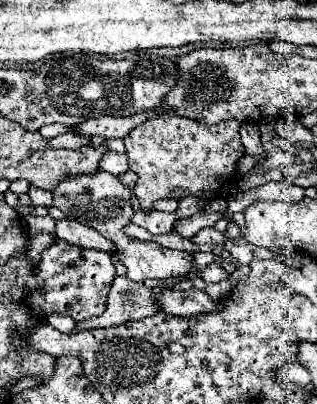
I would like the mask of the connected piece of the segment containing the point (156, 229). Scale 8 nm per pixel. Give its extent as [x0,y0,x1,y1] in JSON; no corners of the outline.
[132,209,180,235]

